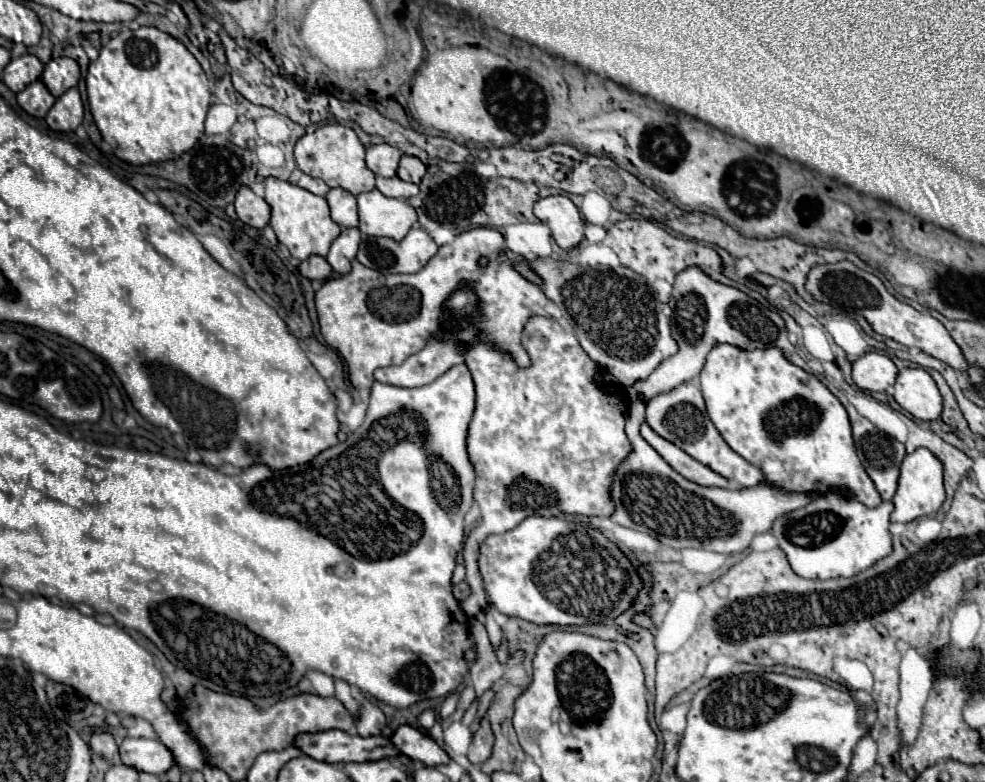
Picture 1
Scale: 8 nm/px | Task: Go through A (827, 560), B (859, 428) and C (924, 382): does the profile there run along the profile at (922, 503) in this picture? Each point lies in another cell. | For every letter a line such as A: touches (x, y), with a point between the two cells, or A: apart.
A: touches (892, 510)
B: touches (898, 477)
C: apart

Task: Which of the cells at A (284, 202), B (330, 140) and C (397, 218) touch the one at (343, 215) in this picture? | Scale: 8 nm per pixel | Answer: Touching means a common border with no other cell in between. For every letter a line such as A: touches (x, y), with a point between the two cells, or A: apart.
A: touches (330, 214)
B: touches (345, 190)
C: touches (357, 211)

